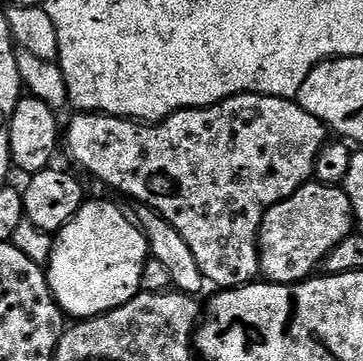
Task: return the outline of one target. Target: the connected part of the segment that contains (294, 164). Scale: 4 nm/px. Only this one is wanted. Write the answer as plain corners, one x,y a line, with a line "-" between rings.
236,94
234,98
228,98
217,102
208,108
199,110
180,110
171,116
161,119
156,124
142,124
128,118
116,118
113,114
95,114
92,112
77,112
72,115
69,126
63,130
63,150
69,153
73,162
78,162
93,178
98,178
105,186
134,198
134,203
150,206
167,224
172,224
183,236
185,243
190,246
195,261
199,263
199,272
203,272
206,283
217,285
217,288
233,290
237,286
247,286
251,282
258,281
261,273
261,261
257,255
257,233
261,227
263,216
275,204
279,204
305,185
313,178
315,160
327,141
327,127
322,124
311,112
304,108
292,98
276,98
266,94

